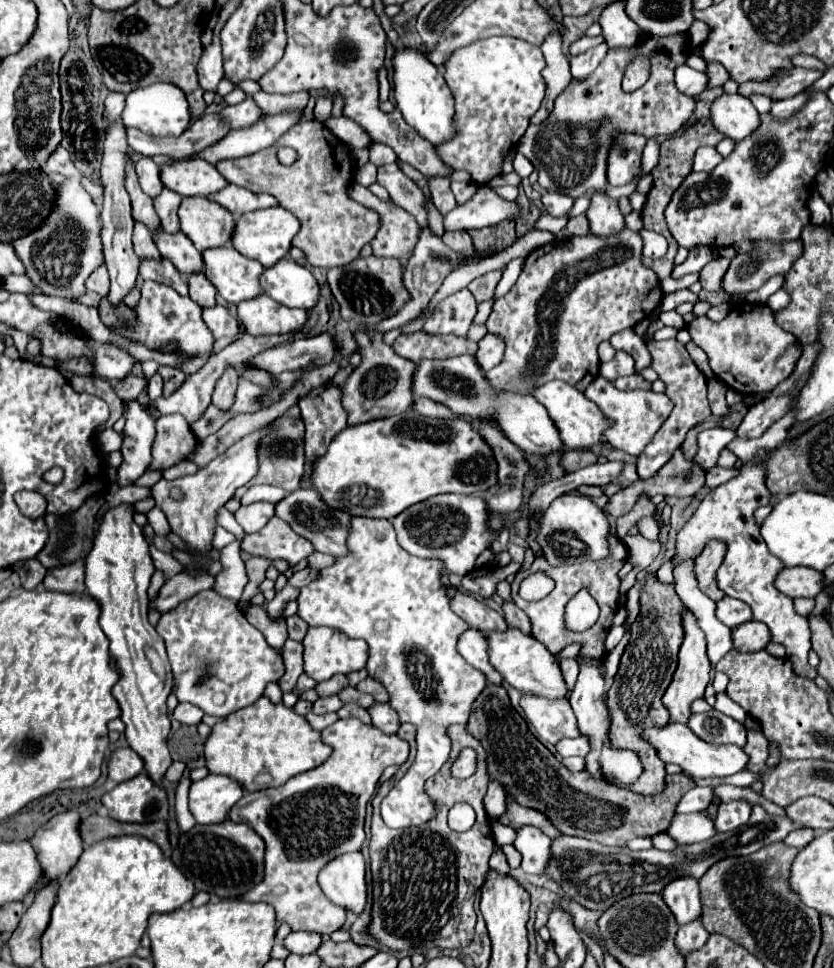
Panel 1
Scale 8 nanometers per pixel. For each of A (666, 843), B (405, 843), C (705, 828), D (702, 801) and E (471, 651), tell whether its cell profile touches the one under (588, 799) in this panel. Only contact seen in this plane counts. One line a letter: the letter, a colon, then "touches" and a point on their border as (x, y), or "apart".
A: touches (657, 833)
B: touches (482, 747)
C: touches (670, 822)
D: touches (681, 797)
E: touches (494, 684)

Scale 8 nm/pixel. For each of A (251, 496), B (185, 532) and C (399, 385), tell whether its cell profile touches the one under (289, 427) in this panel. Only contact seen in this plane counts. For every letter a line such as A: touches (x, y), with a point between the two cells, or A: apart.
A: touches (265, 484)
B: touches (259, 460)
C: apart

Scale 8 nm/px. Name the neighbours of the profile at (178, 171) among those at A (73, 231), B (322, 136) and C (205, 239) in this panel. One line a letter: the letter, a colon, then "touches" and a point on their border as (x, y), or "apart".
A: apart
B: touches (220, 174)
C: touches (194, 196)

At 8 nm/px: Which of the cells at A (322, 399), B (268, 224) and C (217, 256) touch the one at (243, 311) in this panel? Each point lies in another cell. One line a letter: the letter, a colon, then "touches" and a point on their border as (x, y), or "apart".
A: apart
B: apart
C: touches (248, 299)

